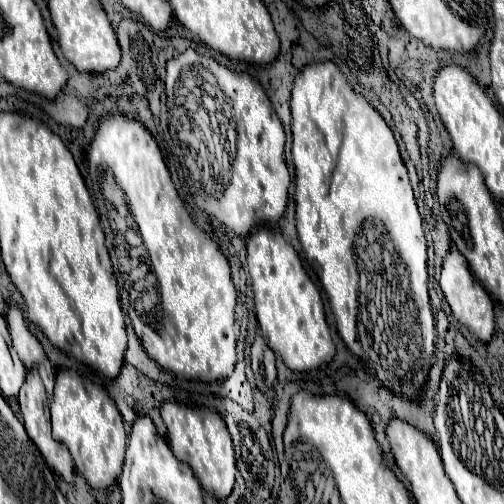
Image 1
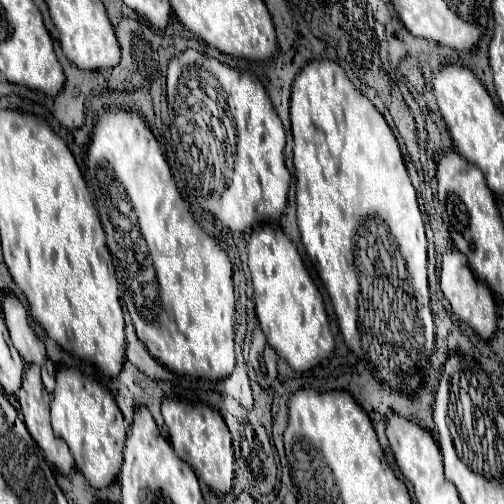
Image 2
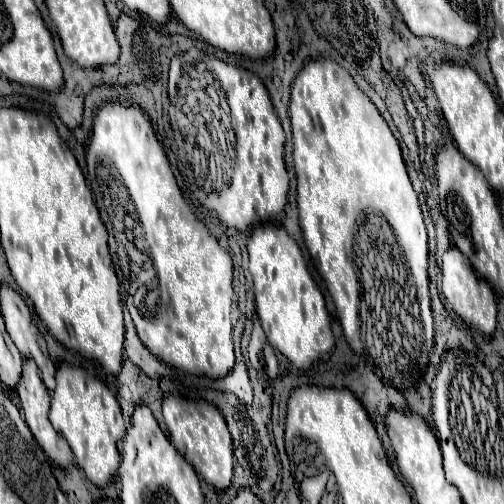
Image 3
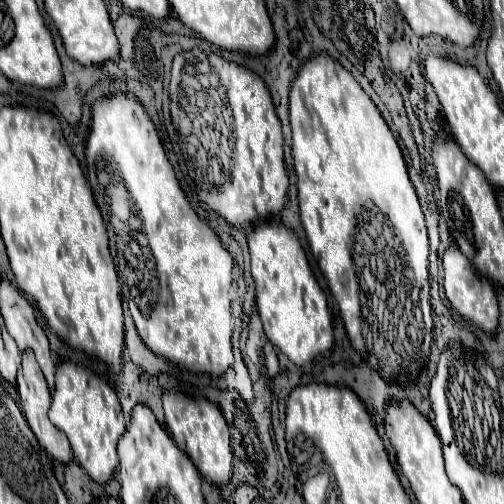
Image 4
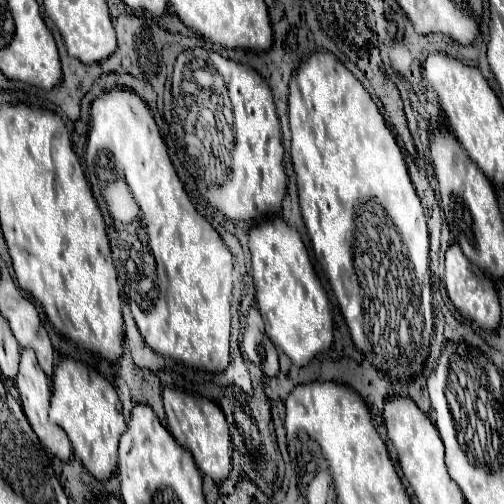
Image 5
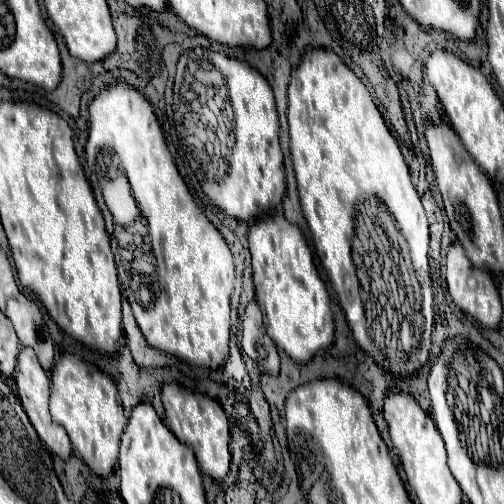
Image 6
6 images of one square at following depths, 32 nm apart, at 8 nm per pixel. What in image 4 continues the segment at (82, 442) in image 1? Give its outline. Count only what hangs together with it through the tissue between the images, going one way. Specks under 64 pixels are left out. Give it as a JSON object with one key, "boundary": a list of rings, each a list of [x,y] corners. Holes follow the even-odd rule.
{"boundary":[[[62,362],[56,370],[56,388],[52,392],[50,422],[66,434],[76,462],[88,472],[88,476],[96,484],[106,484],[114,476],[118,468],[116,444],[124,434],[126,424],[116,392],[108,386],[108,382],[100,380],[84,366]]]}

